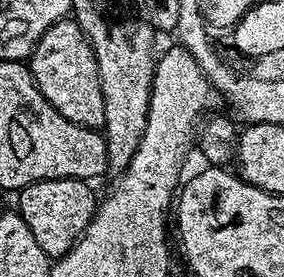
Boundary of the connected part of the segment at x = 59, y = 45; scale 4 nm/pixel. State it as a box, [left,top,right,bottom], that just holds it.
[27,18,105,129]

